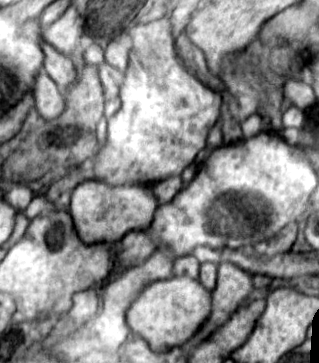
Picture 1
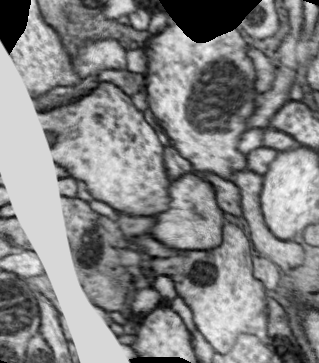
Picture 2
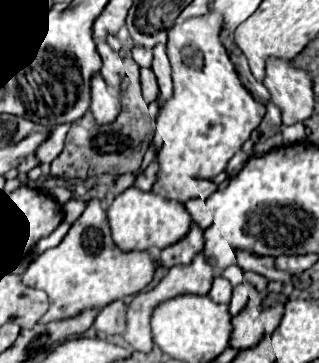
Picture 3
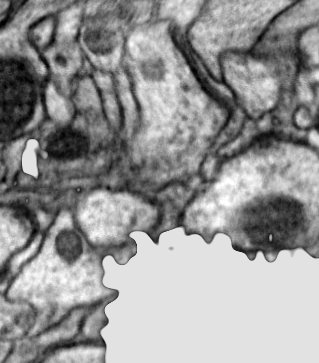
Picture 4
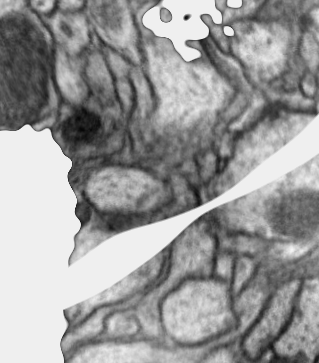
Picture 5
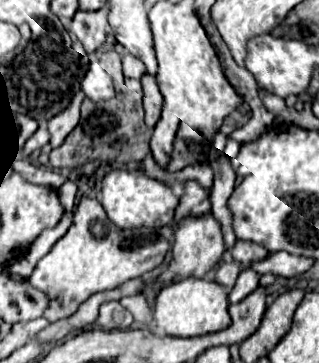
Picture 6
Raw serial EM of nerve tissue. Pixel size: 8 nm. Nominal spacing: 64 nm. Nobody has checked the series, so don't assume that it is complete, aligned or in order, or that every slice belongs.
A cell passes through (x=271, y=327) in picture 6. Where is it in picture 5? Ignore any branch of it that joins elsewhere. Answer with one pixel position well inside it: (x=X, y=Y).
(x=273, y=322)

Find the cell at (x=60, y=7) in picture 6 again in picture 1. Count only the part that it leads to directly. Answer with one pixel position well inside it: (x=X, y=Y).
(x=56, y=10)

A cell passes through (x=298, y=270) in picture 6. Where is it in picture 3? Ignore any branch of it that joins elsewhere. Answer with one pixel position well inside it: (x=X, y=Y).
(x=295, y=265)

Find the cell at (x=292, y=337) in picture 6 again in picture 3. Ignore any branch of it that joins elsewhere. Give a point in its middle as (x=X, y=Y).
(x=305, y=331)

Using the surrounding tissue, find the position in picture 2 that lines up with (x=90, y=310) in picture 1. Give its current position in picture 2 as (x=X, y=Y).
(x=269, y=268)

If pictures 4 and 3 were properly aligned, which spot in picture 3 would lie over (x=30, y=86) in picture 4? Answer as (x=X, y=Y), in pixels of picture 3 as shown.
(x=80, y=76)

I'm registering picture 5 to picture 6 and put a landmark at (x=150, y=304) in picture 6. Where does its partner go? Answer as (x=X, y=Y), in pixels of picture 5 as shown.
(x=154, y=314)

